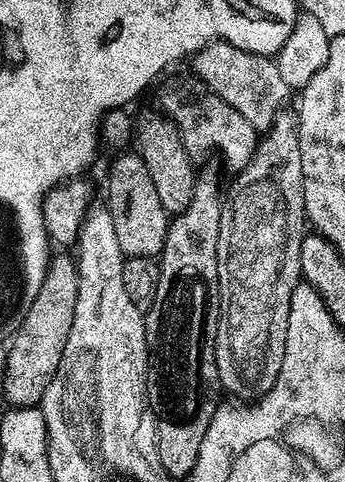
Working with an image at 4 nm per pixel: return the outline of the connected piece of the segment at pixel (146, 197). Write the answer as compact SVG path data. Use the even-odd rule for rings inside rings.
M126 153L117 154L120 156L113 161L112 172L108 175L106 206L110 217L114 217L114 233L124 256L151 259L164 250L170 216L162 209L162 201L158 201L154 181L150 181L150 173L140 154L122 154Z

